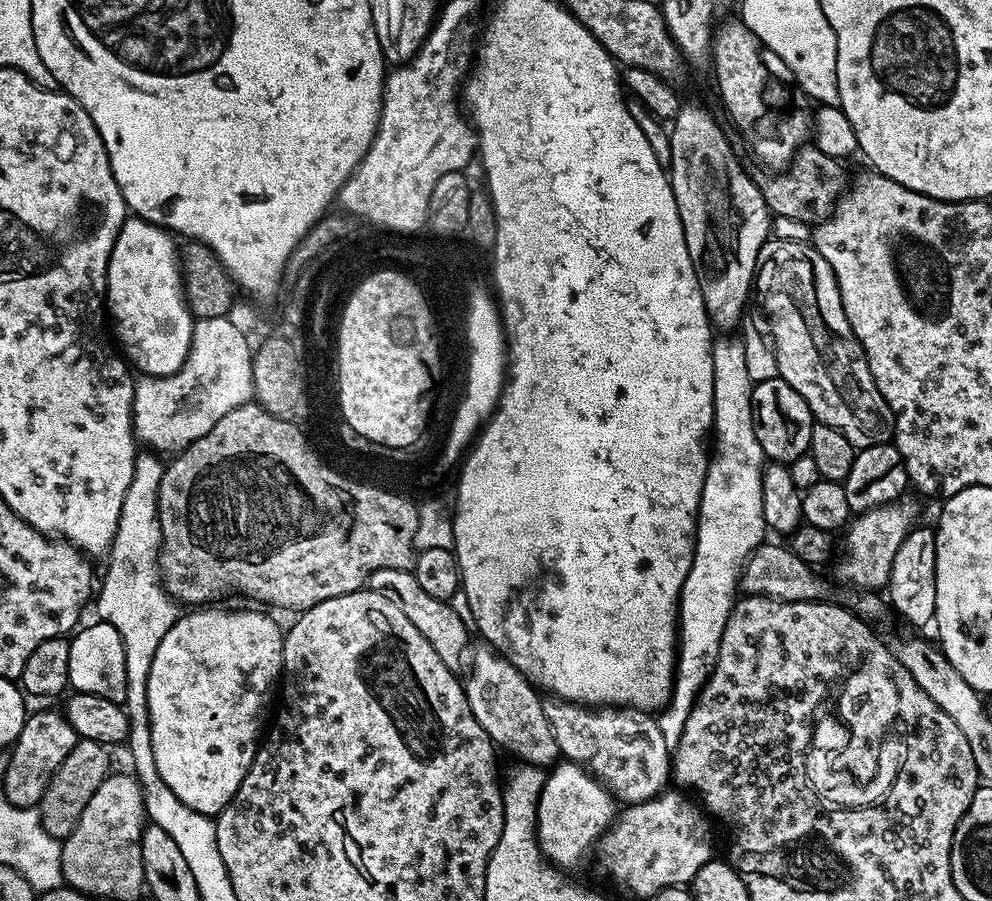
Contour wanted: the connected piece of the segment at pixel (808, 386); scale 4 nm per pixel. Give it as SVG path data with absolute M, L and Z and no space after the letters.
M770 238L765 242L758 254L756 278L754 281L754 304L760 307L760 312L764 315L765 322L768 323L766 332L770 337L770 343L776 354L776 362L780 371L779 376L786 382L790 382L790 386L794 386L794 390L798 390L798 394L802 394L806 406L810 406L813 421L838 430L838 434L842 434L842 438L846 438L846 442L850 442L852 447L857 450L878 446L879 444L887 444L895 437L896 416L890 410L886 398L882 398L882 394L876 388L874 374L870 374L870 366L868 365L866 354L862 350L862 346L856 341L854 330L850 330L850 322L846 322L846 312L842 310L842 294L838 290L838 282L834 278L834 272L830 270L826 258L822 258L822 254L815 252L808 244Z

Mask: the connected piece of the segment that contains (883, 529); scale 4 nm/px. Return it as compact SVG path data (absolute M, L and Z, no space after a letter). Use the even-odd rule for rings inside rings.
M912 494L900 495L889 504L859 513L847 525L843 533L844 553L836 564L835 579L840 579L841 585L853 590L880 590L887 585L898 546L902 545L903 539L917 527L919 521L916 519L920 516L921 501L915 495L910 495Z

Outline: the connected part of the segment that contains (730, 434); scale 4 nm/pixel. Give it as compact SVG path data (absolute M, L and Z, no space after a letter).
M728 334L721 335L719 339L712 345L712 361L714 362L714 418L712 419L712 432L714 433L714 443L710 448L710 459L708 461L708 469L706 470L706 478L702 486L702 494L700 495L700 505L696 511L696 545L694 546L694 558L690 566L690 574L686 574L686 582L682 582L682 590L680 591L680 611L678 613L678 631L676 633L676 677L672 683L672 693L667 704L659 709L656 721L658 722L658 730L662 730L662 739L666 742L669 750L675 750L678 742L682 738L682 730L686 728L686 718L690 718L690 710L694 706L696 696L700 693L701 686L708 680L712 668L716 664L718 658L718 650L722 646L722 630L726 630L726 622L730 618L730 610L734 603L734 597L737 595L740 587L740 574L744 570L744 561L748 555L762 543L765 543L766 527L764 525L762 514L762 482L763 472L766 467L766 457L762 446L758 446L758 437L754 435L754 418L752 417L752 407L750 406L750 398L752 397L753 381L750 378L750 370L746 370L746 354L744 353L743 339L736 338Z

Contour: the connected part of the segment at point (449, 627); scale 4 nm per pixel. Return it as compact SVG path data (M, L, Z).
M393 568L374 570L374 574L368 576L366 588L370 592L383 592L386 598L390 598L390 602L394 602L398 606L398 610L402 610L402 614L406 614L406 618L410 618L410 622L414 622L414 626L418 626L422 638L426 638L426 642L430 642L430 646L434 646L434 650L438 650L438 658L442 658L442 662L446 662L448 668L456 670L459 669L458 666L463 660L465 663L466 653L469 651L469 625L466 623L465 617L463 615L460 617L451 608L453 605L449 601L439 600L426 594L426 590L422 590L422 586L418 586L415 571L407 572Z

